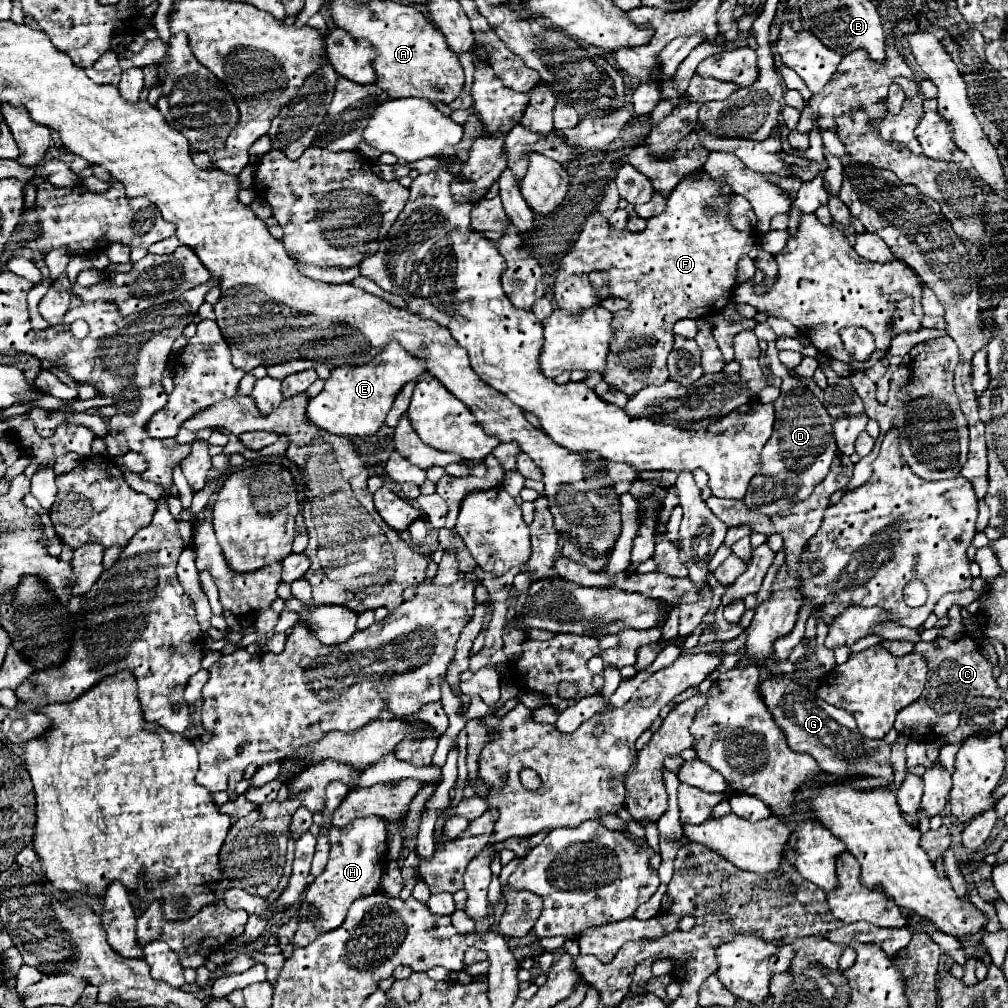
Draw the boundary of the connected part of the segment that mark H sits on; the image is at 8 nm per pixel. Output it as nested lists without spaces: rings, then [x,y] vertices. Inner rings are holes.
[[[362,817],[354,819],[352,825],[346,825],[344,829],[332,827],[328,831],[328,843],[330,843],[330,854],[328,867],[322,875],[314,879],[314,883],[306,889],[302,901],[300,901],[300,923],[298,931],[294,935],[294,945],[308,945],[324,931],[336,929],[346,913],[348,907],[366,895],[372,895],[378,891],[380,875],[386,863],[386,829],[384,829],[384,817]],[[312,915],[324,915],[318,925],[310,923],[308,917]]]

